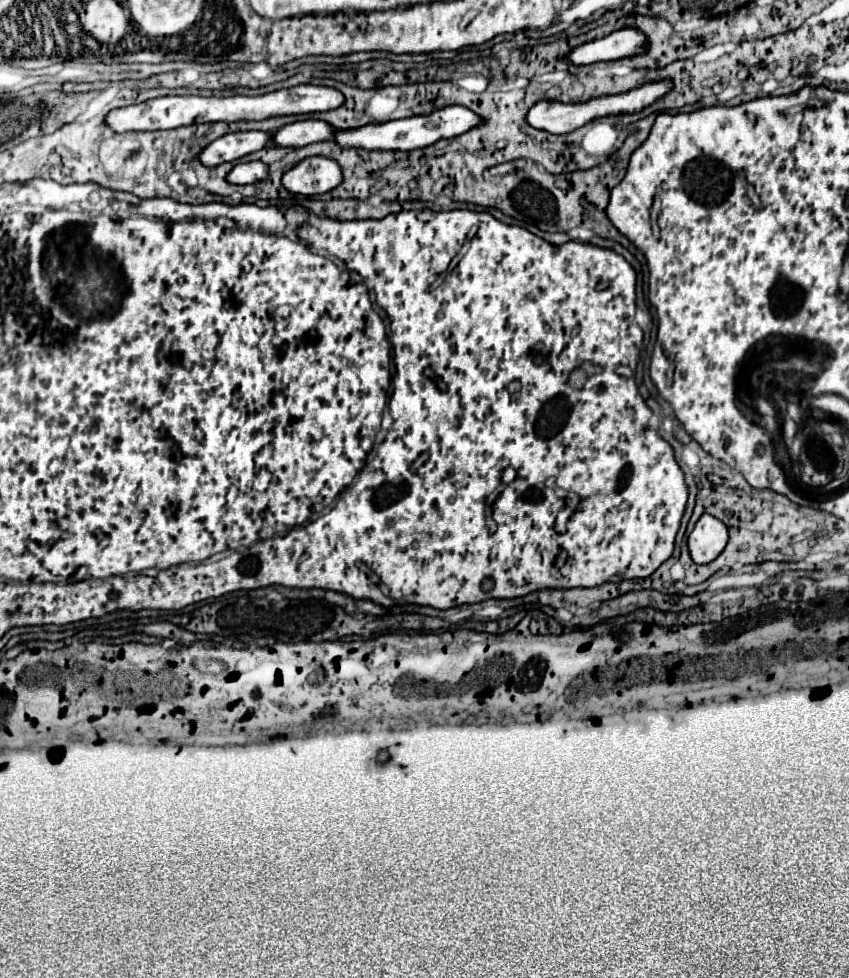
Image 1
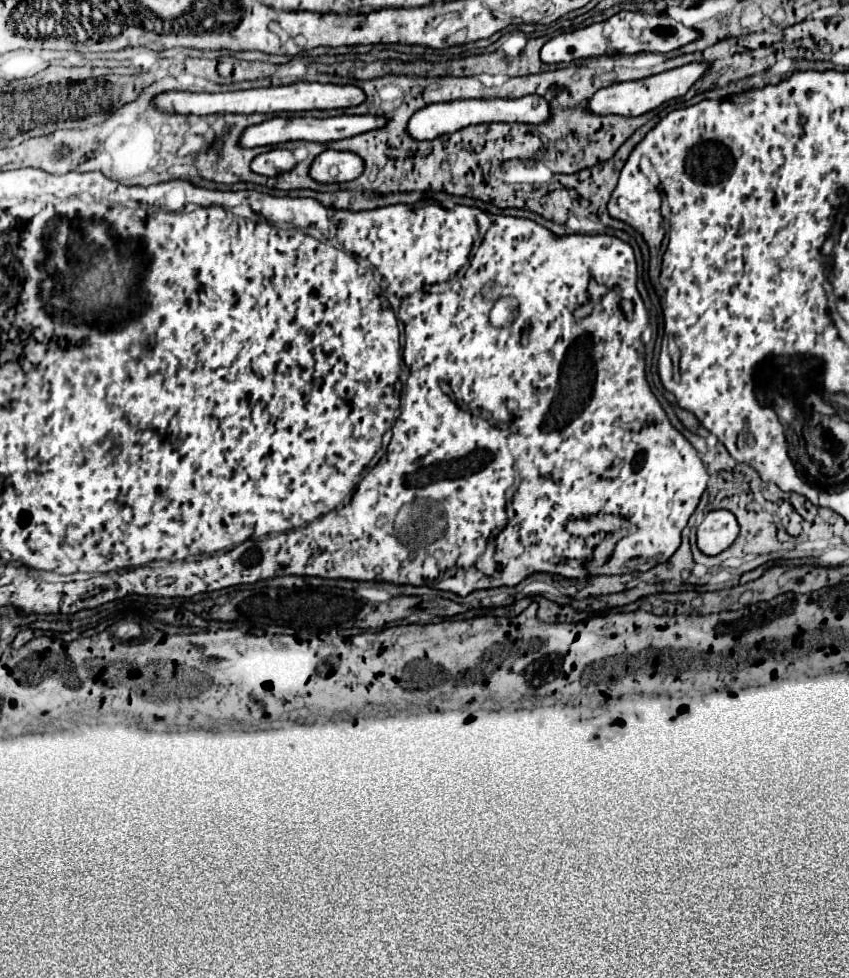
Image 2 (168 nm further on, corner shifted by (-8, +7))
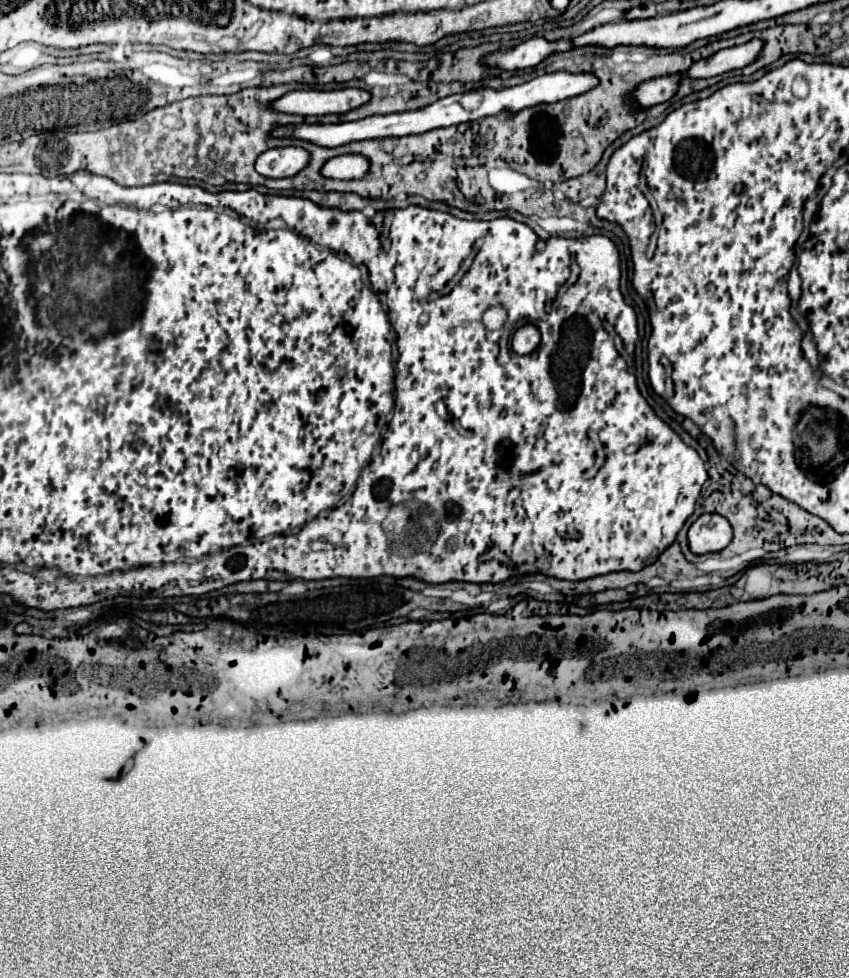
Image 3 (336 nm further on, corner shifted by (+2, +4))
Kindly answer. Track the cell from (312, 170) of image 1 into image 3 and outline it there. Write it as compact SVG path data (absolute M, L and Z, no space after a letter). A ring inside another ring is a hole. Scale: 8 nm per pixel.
M345 154L335 156L321 168L321 174L327 178L339 178L339 180L355 180L363 178L369 172L369 160L363 154Z

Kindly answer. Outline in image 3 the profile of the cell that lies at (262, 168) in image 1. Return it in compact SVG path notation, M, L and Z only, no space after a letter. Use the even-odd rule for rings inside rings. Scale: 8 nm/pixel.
M299 146L271 148L257 158L255 170L267 178L289 178L309 164L309 152Z

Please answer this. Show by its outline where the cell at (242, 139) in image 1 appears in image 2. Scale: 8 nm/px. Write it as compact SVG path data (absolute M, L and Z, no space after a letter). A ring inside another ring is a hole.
M339 115L339 117L329 117L329 119L313 119L313 117L273 117L269 121L257 123L247 127L241 137L239 137L239 147L261 147L261 145L279 145L285 141L337 141L337 139L347 139L353 135L359 135L363 131L371 131L377 127L383 127L385 119L383 117L371 117L371 115L359 115L359 117L349 117L349 115Z

